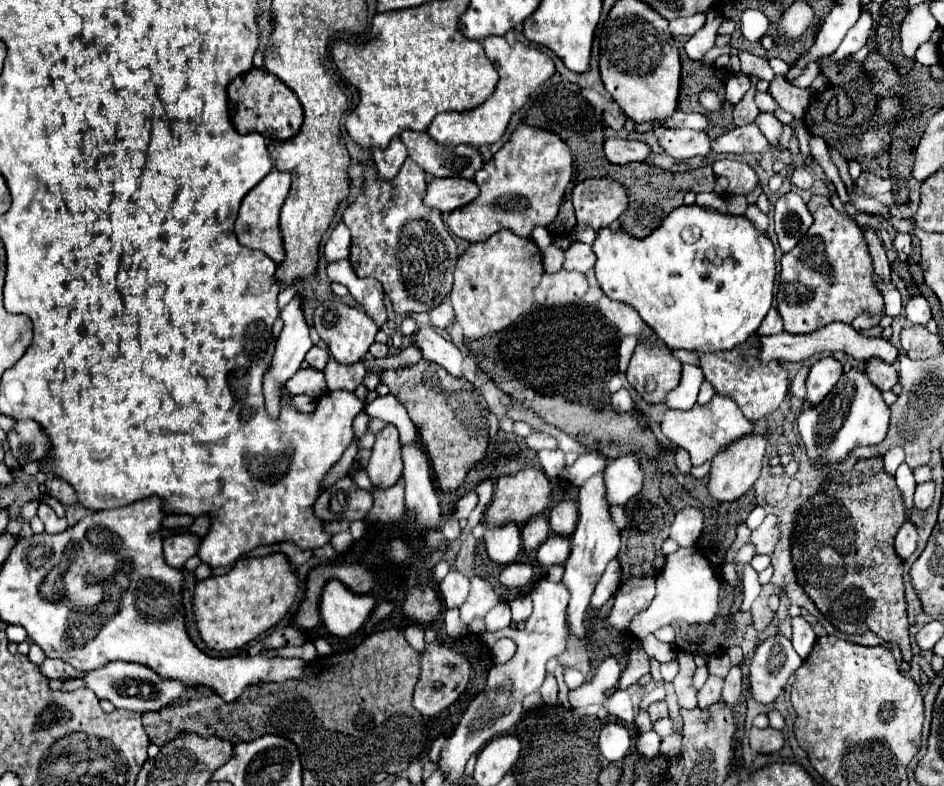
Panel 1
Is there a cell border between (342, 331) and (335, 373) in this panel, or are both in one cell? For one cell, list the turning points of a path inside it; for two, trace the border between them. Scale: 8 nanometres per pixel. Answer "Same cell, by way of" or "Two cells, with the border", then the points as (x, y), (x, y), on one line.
Two cells, with the border (330, 355), (332, 355), (332, 357), (342, 365), (354, 365), (354, 363), (364, 361)

